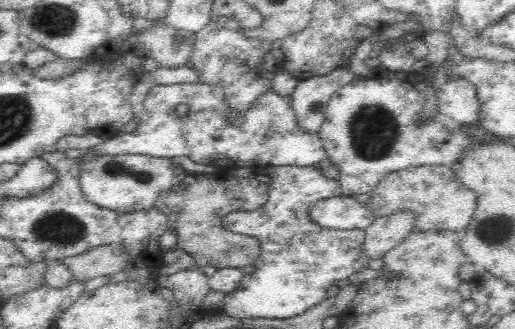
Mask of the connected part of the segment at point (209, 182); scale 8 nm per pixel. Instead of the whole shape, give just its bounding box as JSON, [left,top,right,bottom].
[156,174,268,268]

